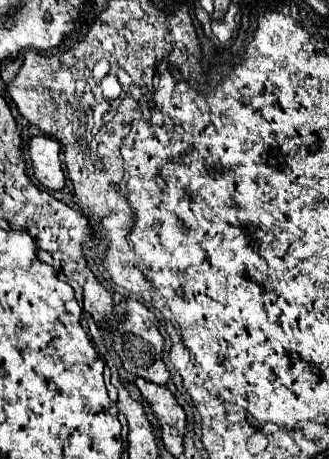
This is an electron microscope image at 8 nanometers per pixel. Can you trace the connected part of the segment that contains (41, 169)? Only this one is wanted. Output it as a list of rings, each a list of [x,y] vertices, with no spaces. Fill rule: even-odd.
[[[32,137],[28,145],[28,159],[34,167],[34,177],[46,189],[60,191],[64,187],[64,171],[60,161],[60,143],[52,137]]]

